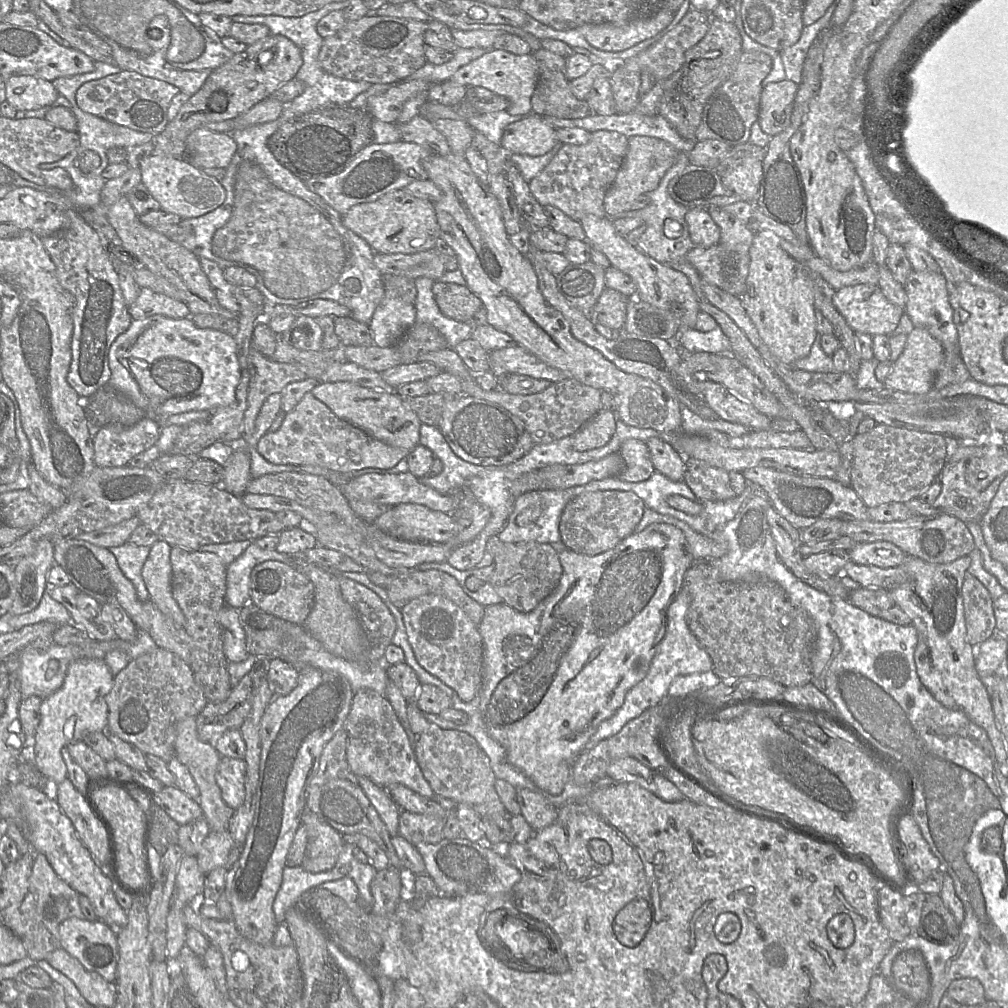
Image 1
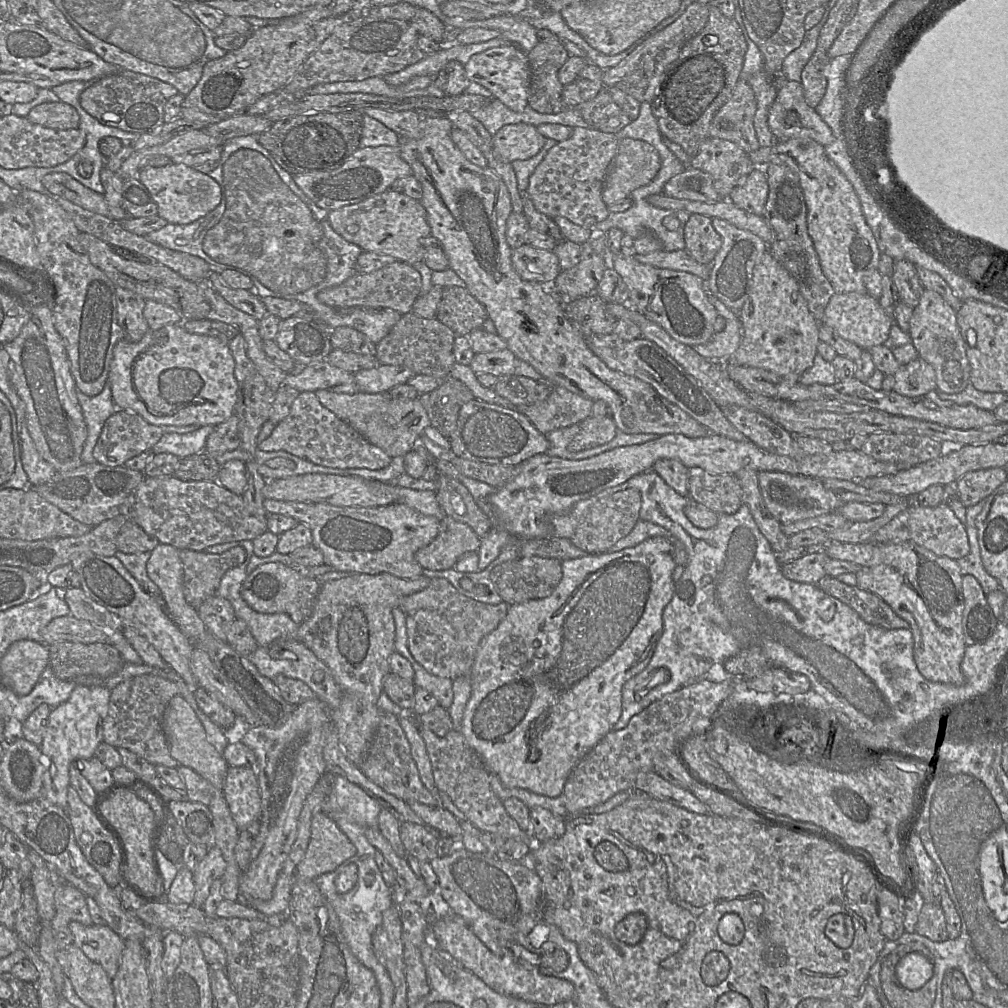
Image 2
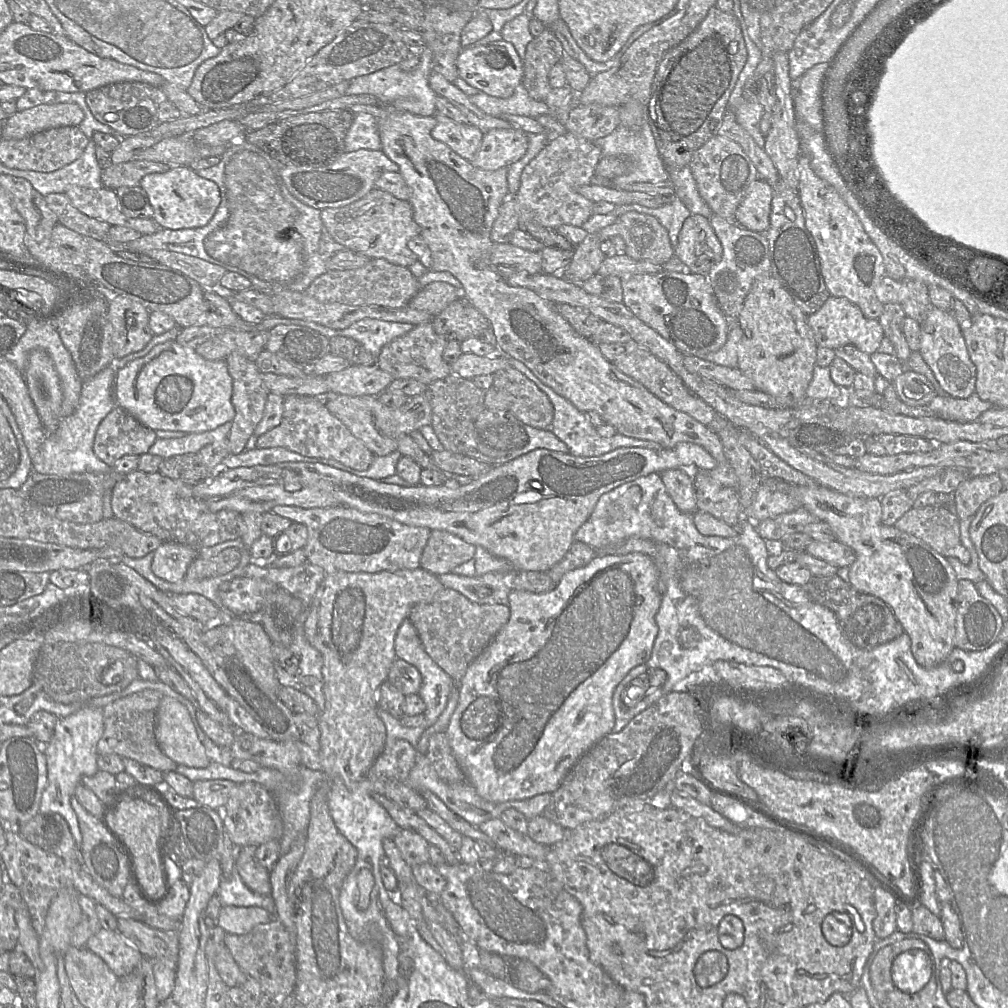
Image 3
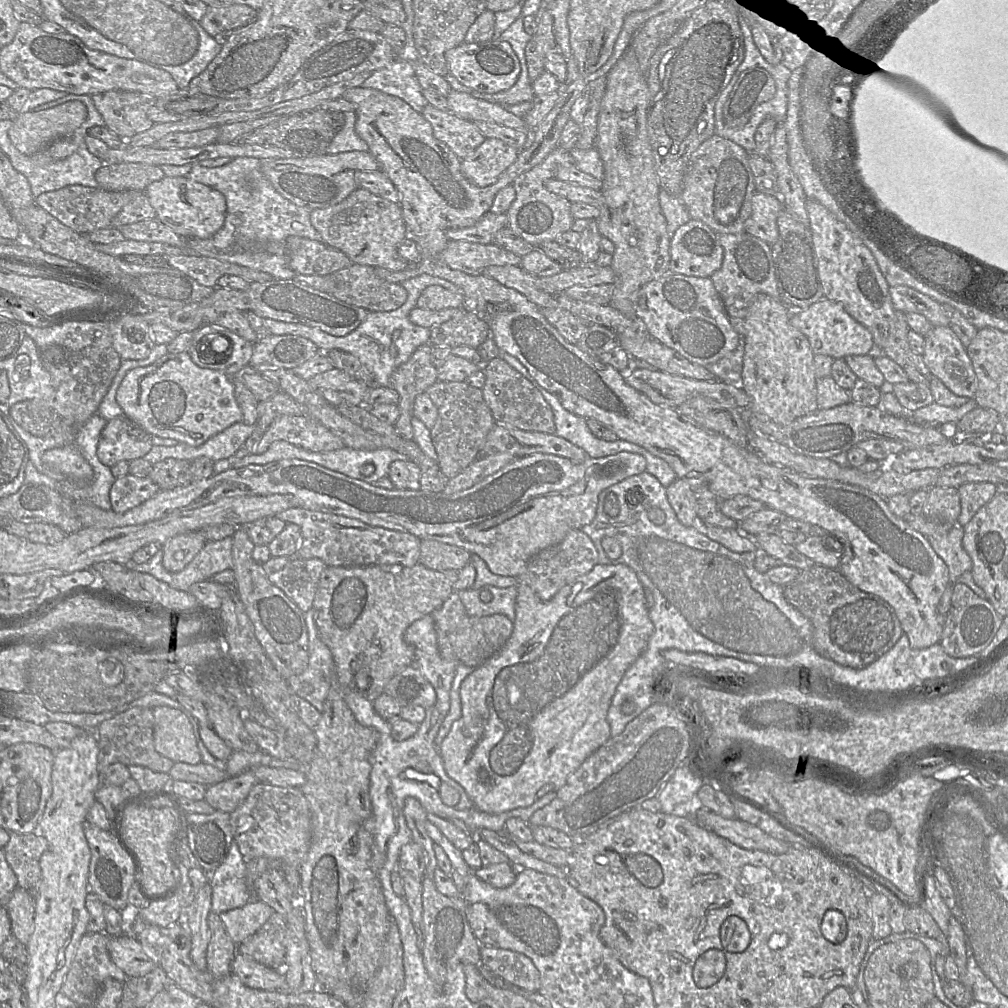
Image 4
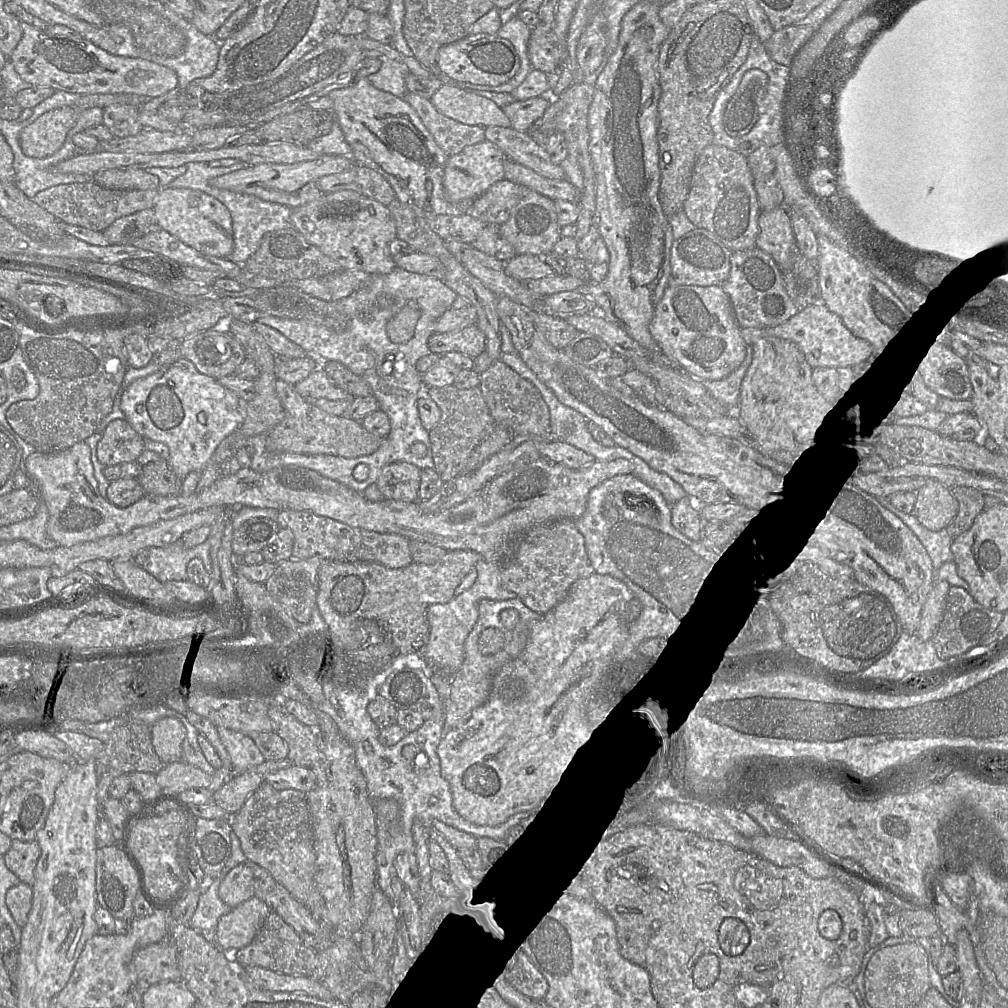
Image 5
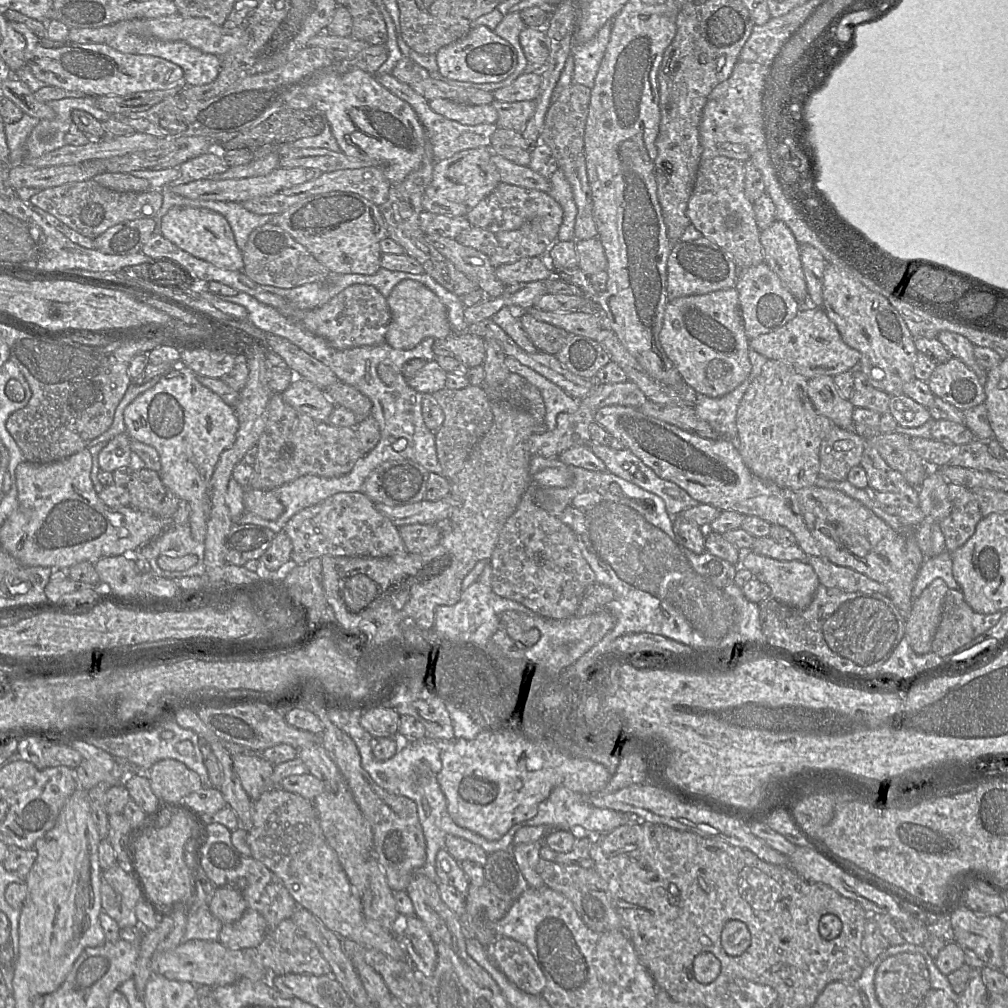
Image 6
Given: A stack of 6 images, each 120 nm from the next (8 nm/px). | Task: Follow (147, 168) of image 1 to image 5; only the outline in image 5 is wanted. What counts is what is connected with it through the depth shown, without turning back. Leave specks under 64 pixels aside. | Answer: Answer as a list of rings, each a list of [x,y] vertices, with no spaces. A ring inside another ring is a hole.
[[[165,187],[158,189],[153,210],[157,224],[186,245],[219,258],[228,258],[233,251],[231,214],[215,197],[199,190]]]

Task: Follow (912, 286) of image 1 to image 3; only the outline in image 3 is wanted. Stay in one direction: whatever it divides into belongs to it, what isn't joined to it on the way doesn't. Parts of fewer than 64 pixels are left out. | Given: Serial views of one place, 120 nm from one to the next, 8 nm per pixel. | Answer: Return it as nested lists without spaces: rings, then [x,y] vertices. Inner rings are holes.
[[[936,307],[930,308],[920,324],[919,352],[948,395],[963,399],[976,391],[976,366],[970,358],[962,327],[950,314]]]

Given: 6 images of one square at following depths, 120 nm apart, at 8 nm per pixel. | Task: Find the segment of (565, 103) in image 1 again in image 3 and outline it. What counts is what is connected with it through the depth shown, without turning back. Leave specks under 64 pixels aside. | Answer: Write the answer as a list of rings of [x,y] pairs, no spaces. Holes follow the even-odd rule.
[[[549,27],[528,43],[523,64],[522,84],[534,100],[544,101],[552,90],[548,74],[563,56],[563,47]]]

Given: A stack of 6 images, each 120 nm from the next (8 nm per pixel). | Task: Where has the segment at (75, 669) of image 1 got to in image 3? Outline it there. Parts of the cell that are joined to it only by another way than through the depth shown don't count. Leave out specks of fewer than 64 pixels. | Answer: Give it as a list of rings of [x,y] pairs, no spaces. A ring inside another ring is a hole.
[[[84,706],[67,717],[58,718],[50,742],[37,742],[46,756],[47,764],[47,785],[42,793],[39,812],[60,814],[67,821],[74,841],[79,848],[82,843],[82,834],[70,799],[75,795],[76,786],[81,783],[82,778],[92,776],[99,770],[97,746],[103,731],[103,709]]]

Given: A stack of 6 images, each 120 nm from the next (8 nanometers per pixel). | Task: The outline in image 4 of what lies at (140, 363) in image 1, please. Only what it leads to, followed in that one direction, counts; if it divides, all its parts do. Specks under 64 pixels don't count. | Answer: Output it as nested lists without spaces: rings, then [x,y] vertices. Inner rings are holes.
[[[188,352],[167,353],[149,366],[130,370],[116,399],[124,414],[152,436],[200,446],[212,436],[243,420],[232,378],[197,366]]]

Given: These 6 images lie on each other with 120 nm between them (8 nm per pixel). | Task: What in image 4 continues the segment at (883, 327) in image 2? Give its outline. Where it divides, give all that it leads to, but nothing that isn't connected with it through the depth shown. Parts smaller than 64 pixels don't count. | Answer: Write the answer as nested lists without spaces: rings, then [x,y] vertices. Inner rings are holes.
[[[826,298],[807,309],[792,311],[790,323],[807,337],[814,355],[822,354],[833,359],[844,359],[849,355],[867,355],[875,345],[868,329],[852,318],[840,303]]]

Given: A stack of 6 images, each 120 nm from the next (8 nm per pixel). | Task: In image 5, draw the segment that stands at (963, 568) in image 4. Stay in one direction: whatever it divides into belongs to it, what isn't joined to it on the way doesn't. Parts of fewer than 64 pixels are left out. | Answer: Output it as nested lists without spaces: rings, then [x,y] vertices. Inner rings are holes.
[[[879,496],[877,500],[884,508],[899,517],[914,532],[926,548],[935,571],[945,562],[954,560],[954,555],[951,551],[953,537],[948,533],[947,529],[931,531],[923,526],[913,513],[906,514],[896,508],[891,503],[889,497]]]

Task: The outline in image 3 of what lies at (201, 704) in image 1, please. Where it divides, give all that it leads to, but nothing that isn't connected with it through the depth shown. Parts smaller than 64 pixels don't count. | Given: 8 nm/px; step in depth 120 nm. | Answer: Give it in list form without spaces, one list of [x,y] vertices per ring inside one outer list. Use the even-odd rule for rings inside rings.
[[[146,689],[122,697],[103,708],[103,735],[98,741],[99,754],[117,754],[130,758],[161,772],[175,771],[178,764],[165,755],[155,737],[156,713],[163,694]]]

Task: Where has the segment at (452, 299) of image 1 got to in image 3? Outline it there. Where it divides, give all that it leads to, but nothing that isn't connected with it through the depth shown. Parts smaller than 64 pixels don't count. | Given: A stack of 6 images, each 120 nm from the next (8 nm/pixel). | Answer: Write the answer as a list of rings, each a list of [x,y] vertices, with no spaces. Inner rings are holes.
[[[460,295],[432,319],[434,331],[449,340],[481,337],[490,327],[489,320],[465,297]]]

